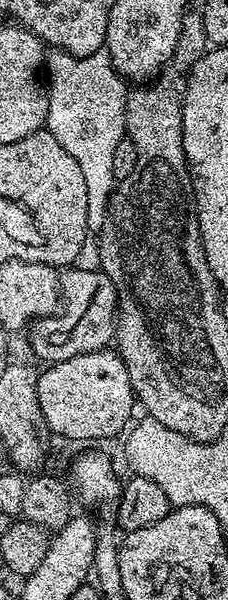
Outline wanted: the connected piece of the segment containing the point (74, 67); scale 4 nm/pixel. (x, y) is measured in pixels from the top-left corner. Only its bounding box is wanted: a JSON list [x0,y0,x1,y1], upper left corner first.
[46,49,126,232]

